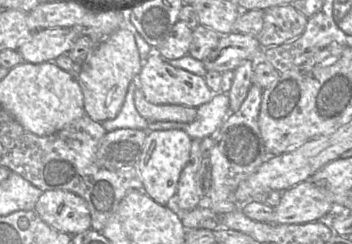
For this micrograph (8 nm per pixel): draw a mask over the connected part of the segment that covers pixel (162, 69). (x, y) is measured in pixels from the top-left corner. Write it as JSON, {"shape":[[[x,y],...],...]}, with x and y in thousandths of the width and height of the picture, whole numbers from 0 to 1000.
{"shape":[[[440,205],[406,258],[392,332],[415,410],[443,430],[523,430],[563,443],[599,414],[608,389],[580,316],[483,266]]]}

